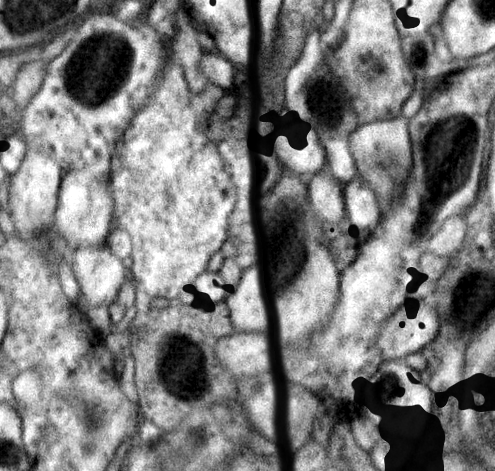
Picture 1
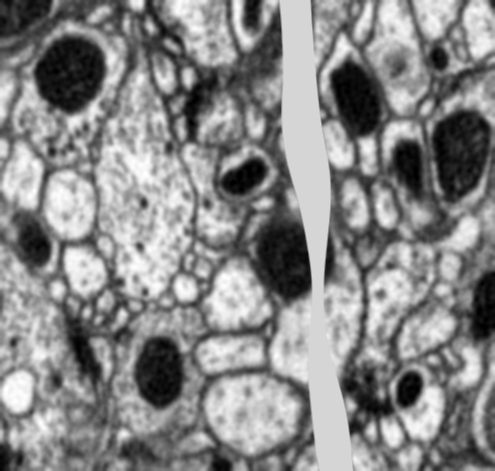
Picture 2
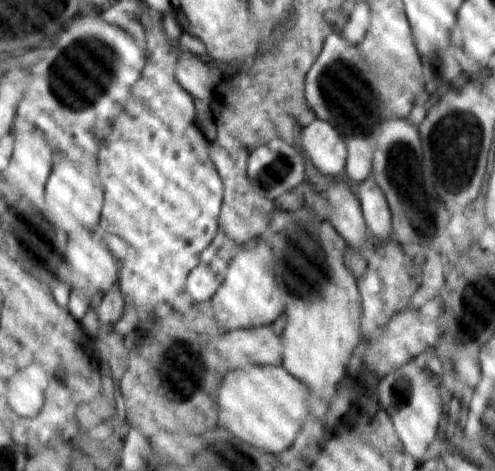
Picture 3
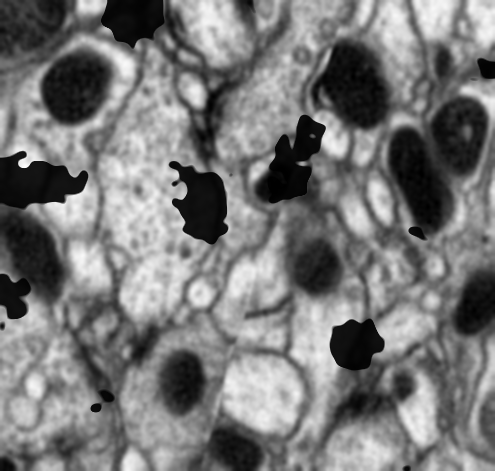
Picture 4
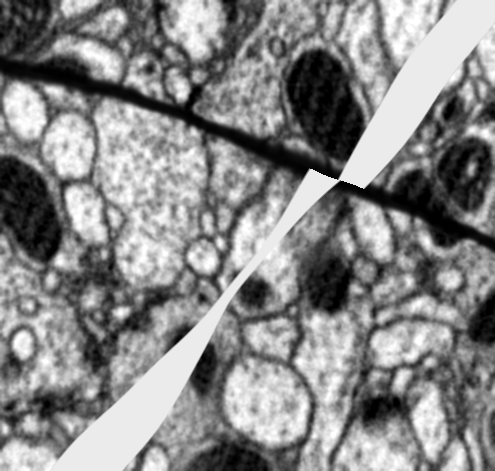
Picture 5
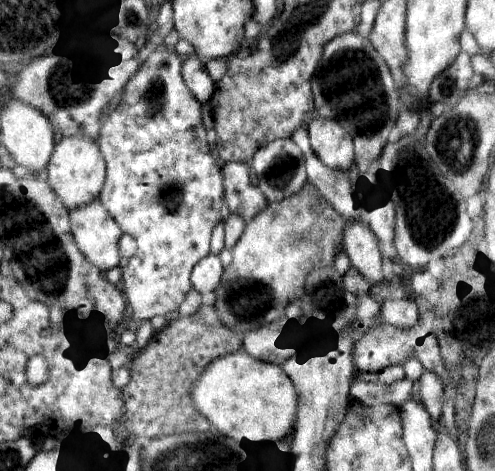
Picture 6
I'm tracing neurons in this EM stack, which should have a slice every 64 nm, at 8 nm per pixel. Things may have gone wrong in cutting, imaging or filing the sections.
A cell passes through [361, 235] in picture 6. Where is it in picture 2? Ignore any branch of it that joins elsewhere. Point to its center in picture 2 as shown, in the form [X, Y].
[355, 210]

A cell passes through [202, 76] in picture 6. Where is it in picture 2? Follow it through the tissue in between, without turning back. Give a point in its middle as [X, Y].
[164, 70]

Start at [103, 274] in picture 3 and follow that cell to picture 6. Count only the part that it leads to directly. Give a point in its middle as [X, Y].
[95, 232]

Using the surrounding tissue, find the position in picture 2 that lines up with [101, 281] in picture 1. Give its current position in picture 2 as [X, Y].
[85, 283]

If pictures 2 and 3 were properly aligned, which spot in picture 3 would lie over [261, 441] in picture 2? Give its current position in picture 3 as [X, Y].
[283, 438]

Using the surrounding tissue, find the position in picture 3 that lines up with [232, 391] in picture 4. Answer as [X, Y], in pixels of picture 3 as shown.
[229, 403]

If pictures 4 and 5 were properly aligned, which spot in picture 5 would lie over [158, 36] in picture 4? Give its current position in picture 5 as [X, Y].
[146, 32]

